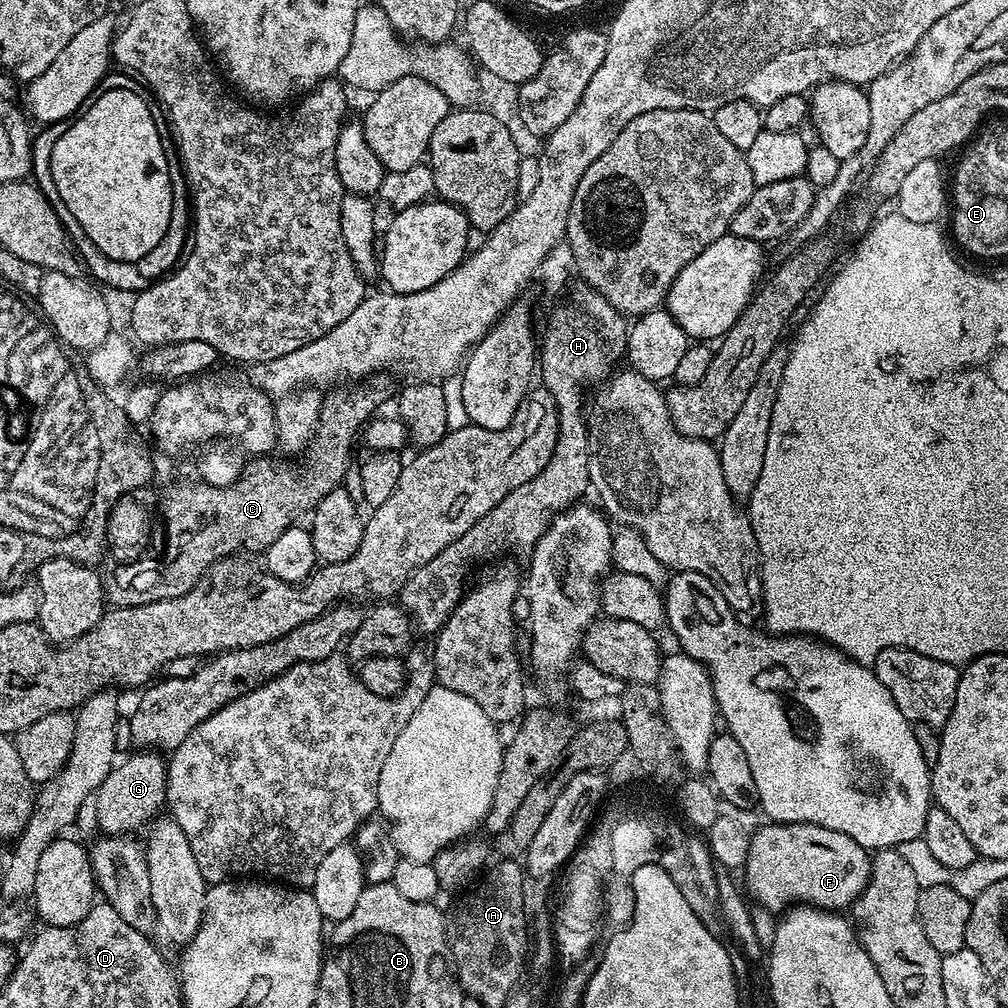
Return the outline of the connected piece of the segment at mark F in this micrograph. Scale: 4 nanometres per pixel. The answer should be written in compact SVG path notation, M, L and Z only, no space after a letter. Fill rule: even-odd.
M764 822L751 835L749 852L742 867L742 873L744 873L742 884L747 895L749 897L752 895L759 907L768 908L774 914L783 913L793 906L848 910L862 894L870 878L871 869L872 856L869 849L863 848L861 844L854 842L854 838L838 830L826 830L826 826L817 824Z

